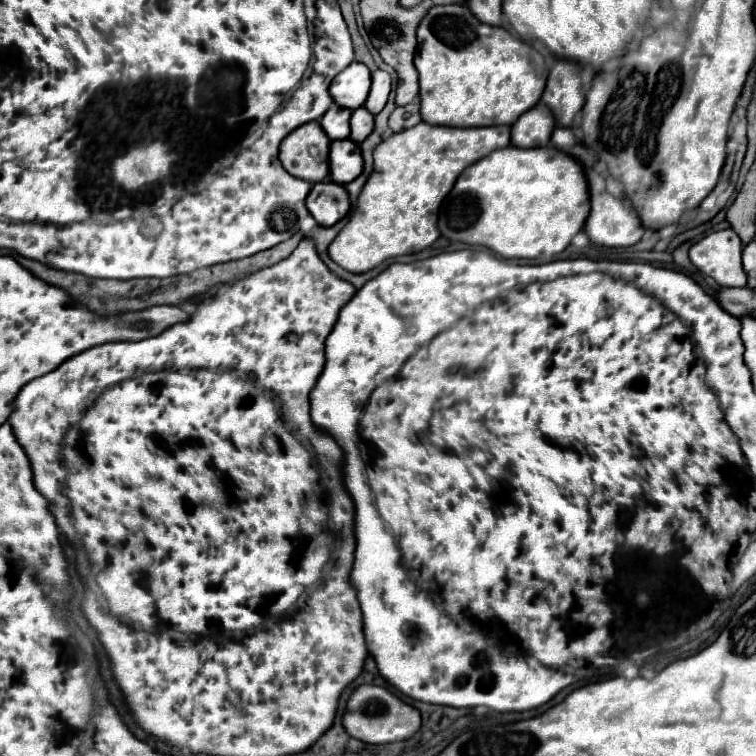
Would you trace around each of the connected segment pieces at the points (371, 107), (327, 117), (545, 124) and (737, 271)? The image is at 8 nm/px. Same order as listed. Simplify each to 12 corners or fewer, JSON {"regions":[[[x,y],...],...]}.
{"regions":[[[381,69],[371,73],[365,109],[377,115],[385,107],[391,77]],[[331,105],[321,117],[329,139],[349,137],[351,111]],[[529,109],[511,125],[515,147],[547,147],[551,111]],[[739,235],[693,243],[689,259],[721,287],[745,287]]]}

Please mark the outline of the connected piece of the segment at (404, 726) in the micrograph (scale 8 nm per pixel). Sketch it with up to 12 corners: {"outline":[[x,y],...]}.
{"outline":[[359,685],[343,727],[371,745],[409,739],[421,713],[385,687]]}

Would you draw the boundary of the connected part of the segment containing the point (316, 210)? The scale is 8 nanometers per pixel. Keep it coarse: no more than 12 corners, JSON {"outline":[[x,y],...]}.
{"outline":[[315,183],[307,209],[323,227],[341,221],[351,207],[347,189]]}

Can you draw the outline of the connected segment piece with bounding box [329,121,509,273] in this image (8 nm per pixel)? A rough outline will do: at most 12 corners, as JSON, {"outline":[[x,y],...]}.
{"outline":[[421,121],[373,153],[329,257],[365,273],[439,237],[461,171],[507,125]]}

